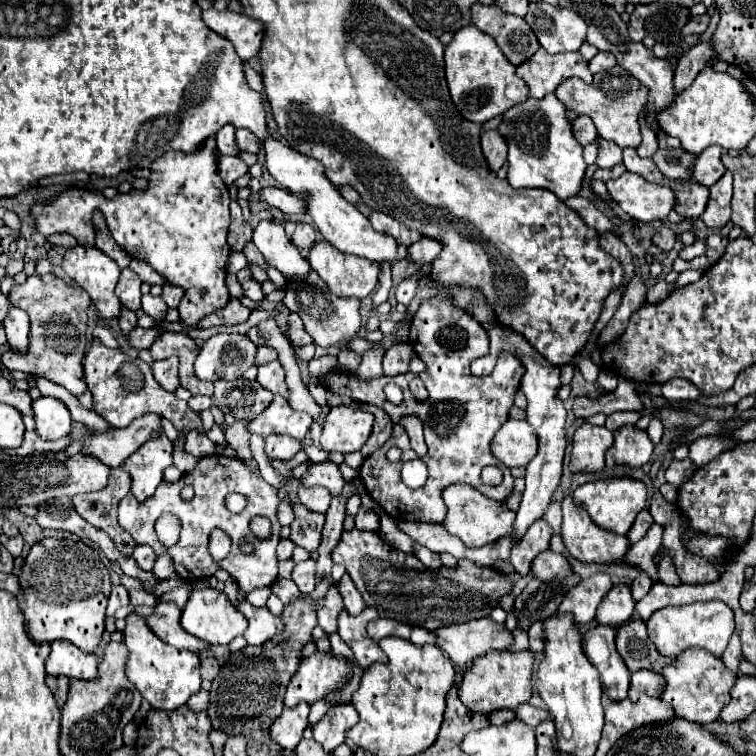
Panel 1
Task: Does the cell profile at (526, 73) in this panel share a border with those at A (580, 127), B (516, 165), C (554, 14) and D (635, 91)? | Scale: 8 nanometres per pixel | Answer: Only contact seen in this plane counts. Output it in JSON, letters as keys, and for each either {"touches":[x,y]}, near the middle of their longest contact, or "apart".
{"A":"apart","B":{"touches":[541,97]},"C":{"touches":[557,53]},"D":{"touches":[572,77]}}

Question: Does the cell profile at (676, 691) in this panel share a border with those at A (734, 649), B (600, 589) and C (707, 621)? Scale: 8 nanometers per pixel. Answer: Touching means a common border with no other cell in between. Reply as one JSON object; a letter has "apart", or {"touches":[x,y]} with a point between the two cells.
{"A":{"touches":[727,667]},"B":"apart","C":{"touches":[701,648]}}

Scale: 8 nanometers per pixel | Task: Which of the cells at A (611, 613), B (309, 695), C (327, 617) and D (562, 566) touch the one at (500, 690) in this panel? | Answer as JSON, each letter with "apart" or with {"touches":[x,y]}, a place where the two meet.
{"A":"apart","B":"apart","C":"apart","D":"apart"}

